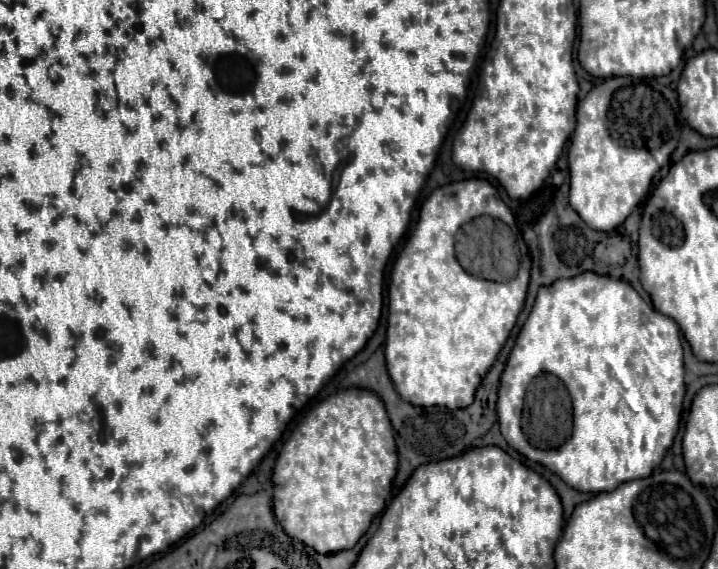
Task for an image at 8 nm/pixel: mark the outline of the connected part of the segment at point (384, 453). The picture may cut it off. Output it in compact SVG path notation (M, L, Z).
M346 389L330 395L311 409L284 443L274 465L274 513L284 531L318 553L352 549L372 519L384 509L396 475L398 455L394 433L380 397L366 389Z

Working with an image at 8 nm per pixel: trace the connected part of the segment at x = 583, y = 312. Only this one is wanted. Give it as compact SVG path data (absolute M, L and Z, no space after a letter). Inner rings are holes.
M586 271L582 275L570 277L570 279L558 279L548 287L542 287L538 291L536 303L522 325L518 339L510 351L510 357L506 361L506 367L500 375L500 389L498 389L498 423L504 439L508 441L510 447L514 447L518 453L524 457L546 465L550 471L554 471L566 485L570 485L576 491L584 493L602 493L616 489L622 481L632 481L638 477L648 477L662 461L664 453L674 441L674 435L680 425L680 411L682 411L682 401L684 401L684 361L683 347L680 341L680 329L670 317L662 317L658 311L652 307L646 307L644 299L632 289L628 281L622 279L612 279L608 275L598 275L594 271Z

